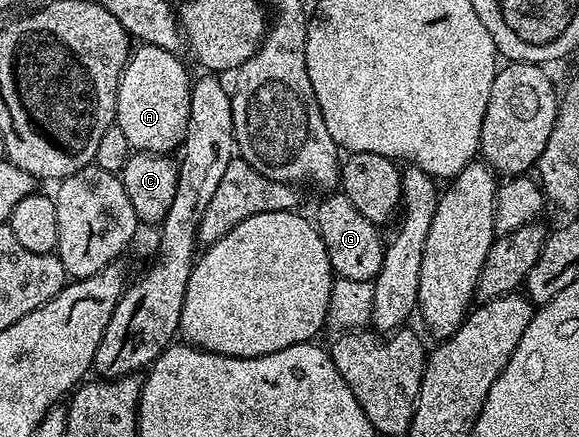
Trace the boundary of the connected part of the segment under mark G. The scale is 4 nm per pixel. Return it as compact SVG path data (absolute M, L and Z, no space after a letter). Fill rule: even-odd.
M329 194L317 208L315 227L321 236L323 246L327 250L327 258L331 262L334 273L340 278L352 280L374 281L383 266L385 244L379 233L378 225L372 224L343 194Z

